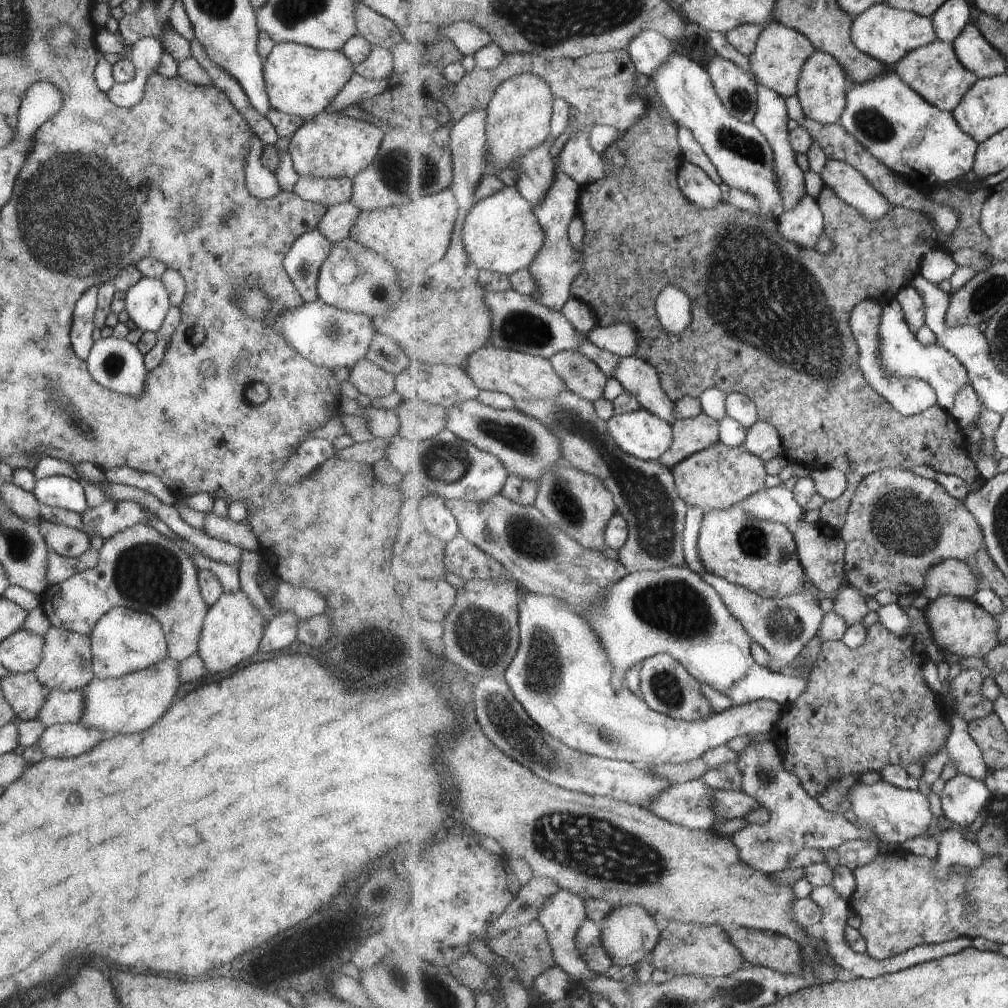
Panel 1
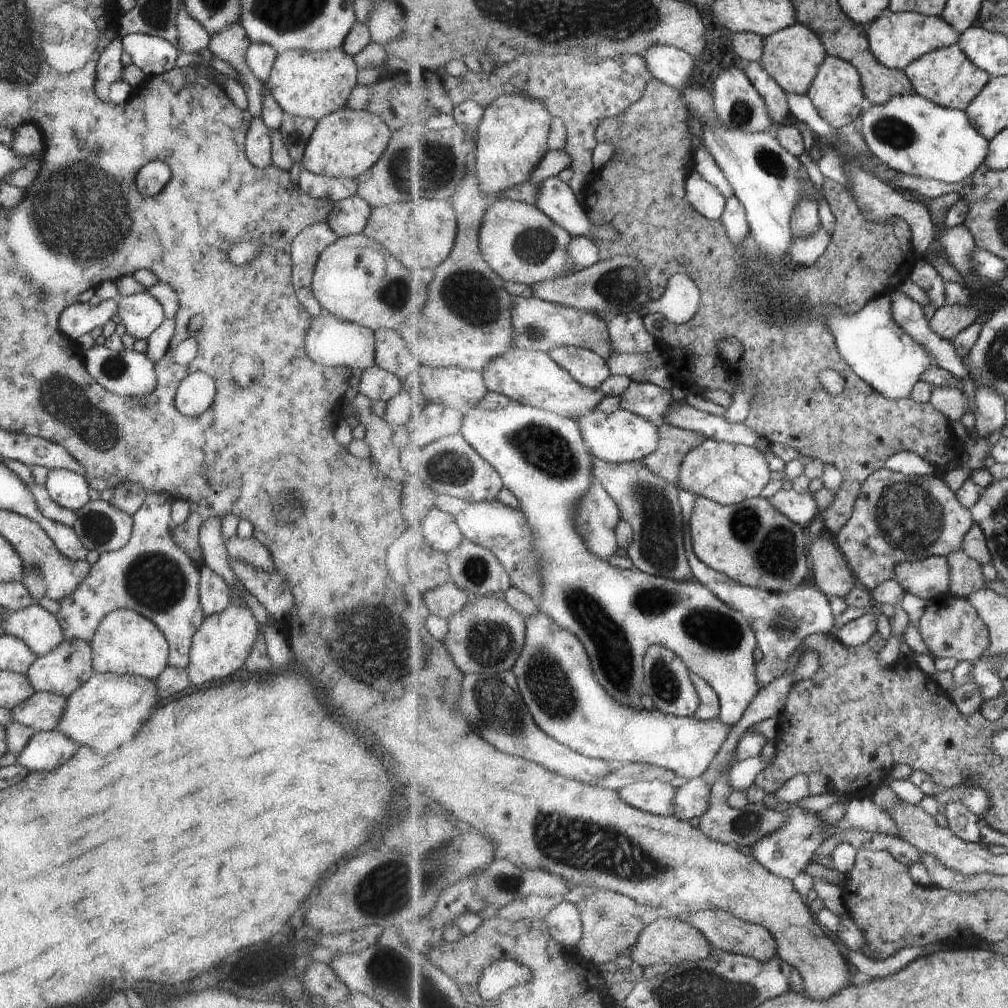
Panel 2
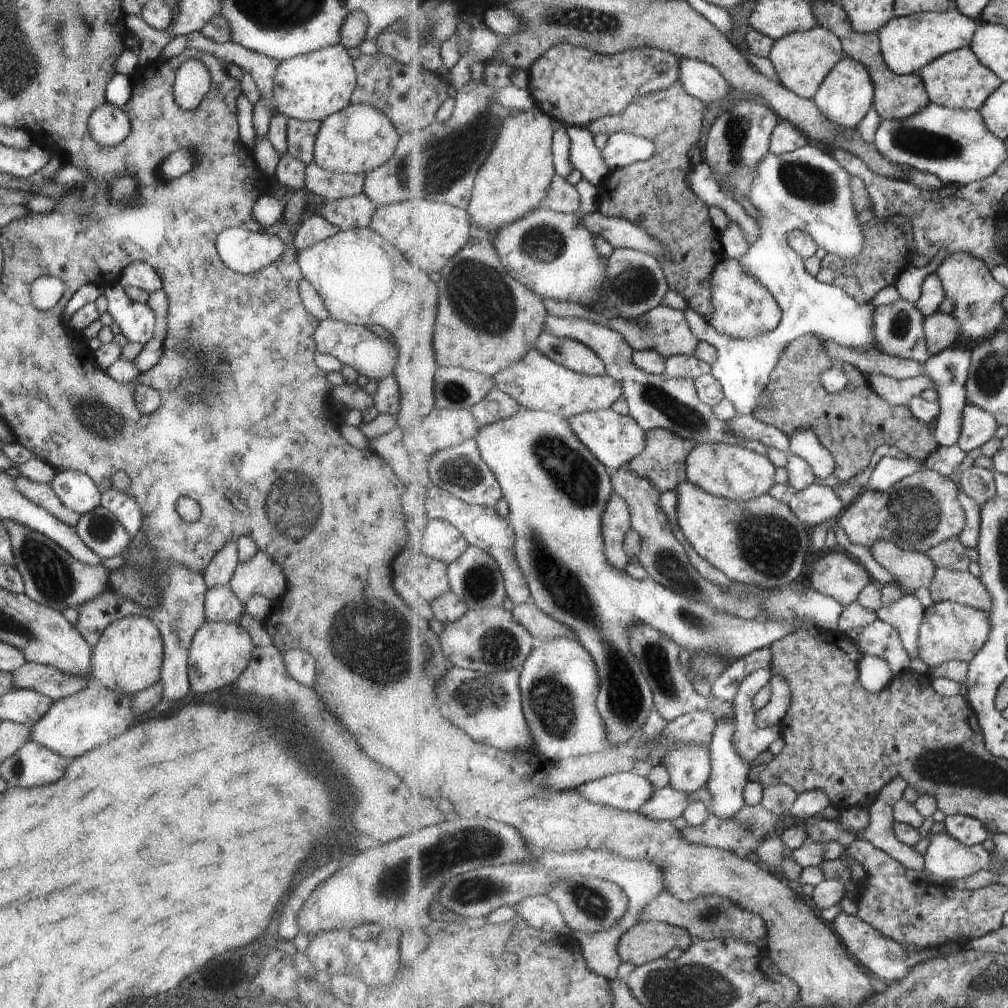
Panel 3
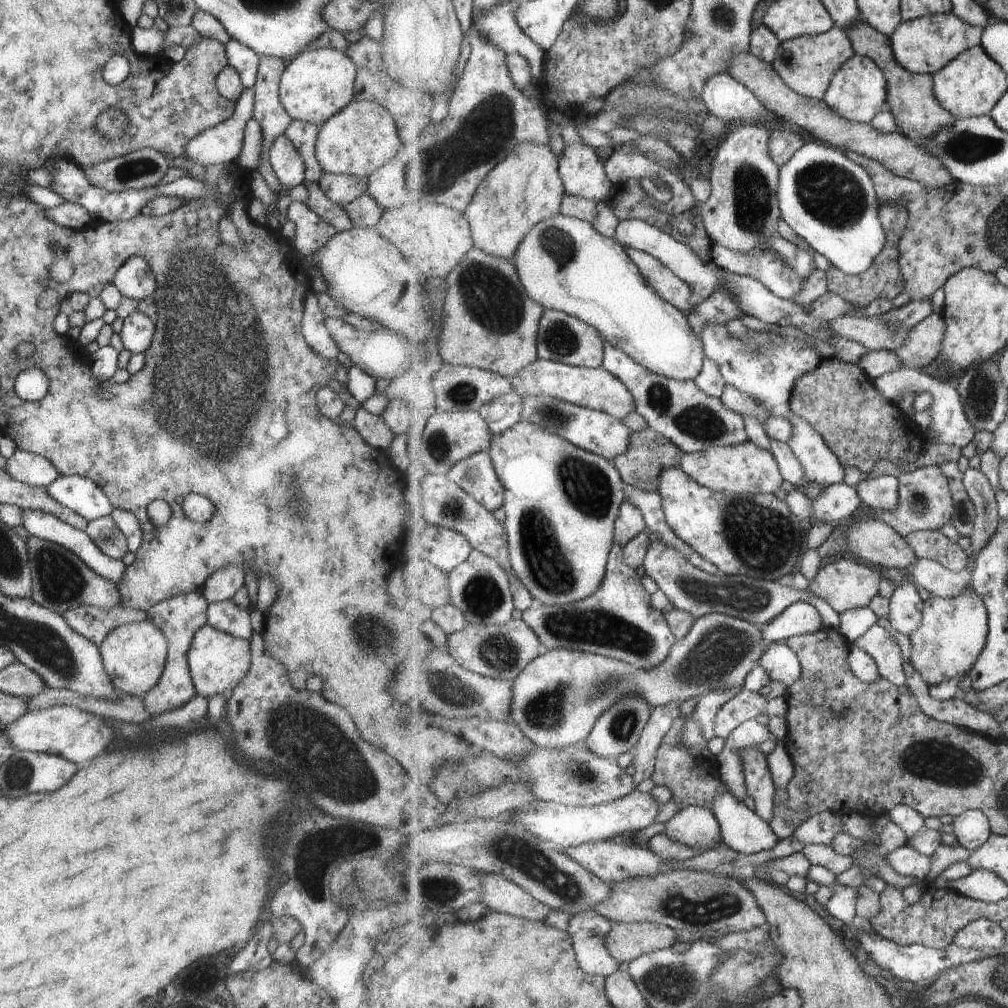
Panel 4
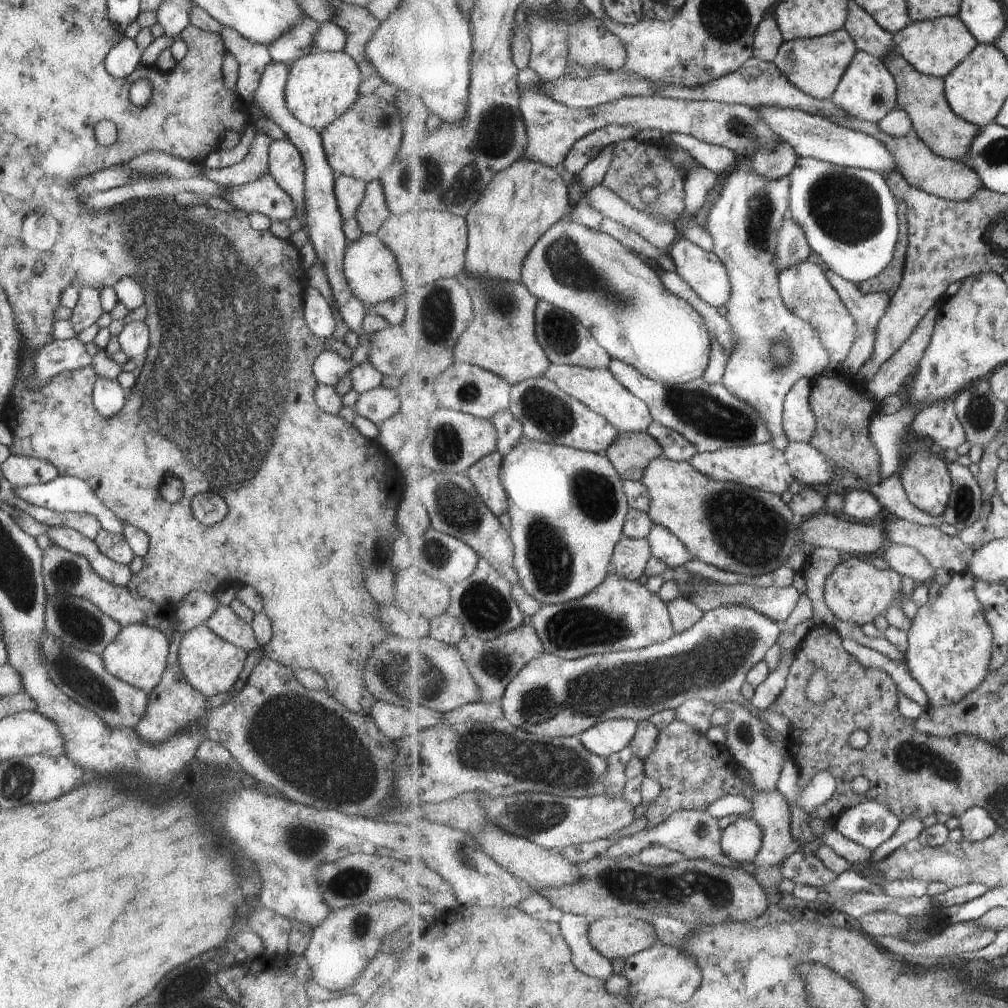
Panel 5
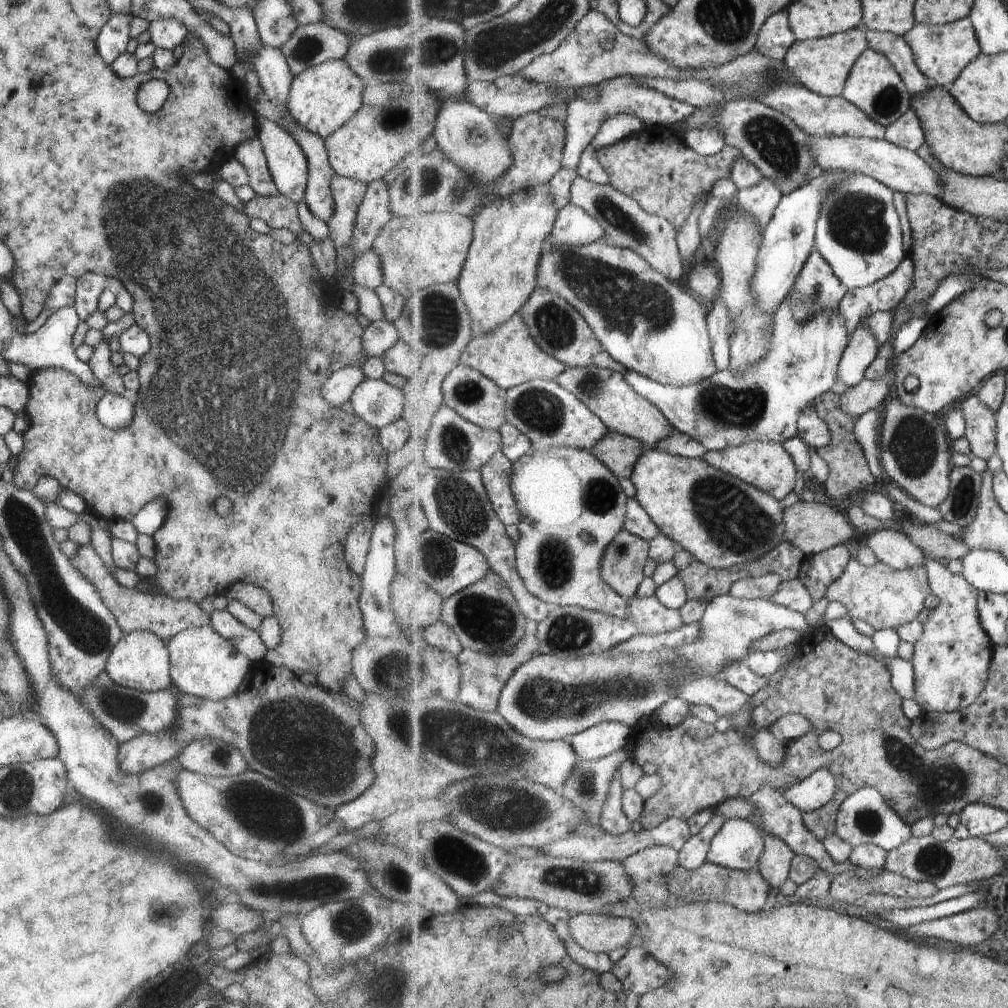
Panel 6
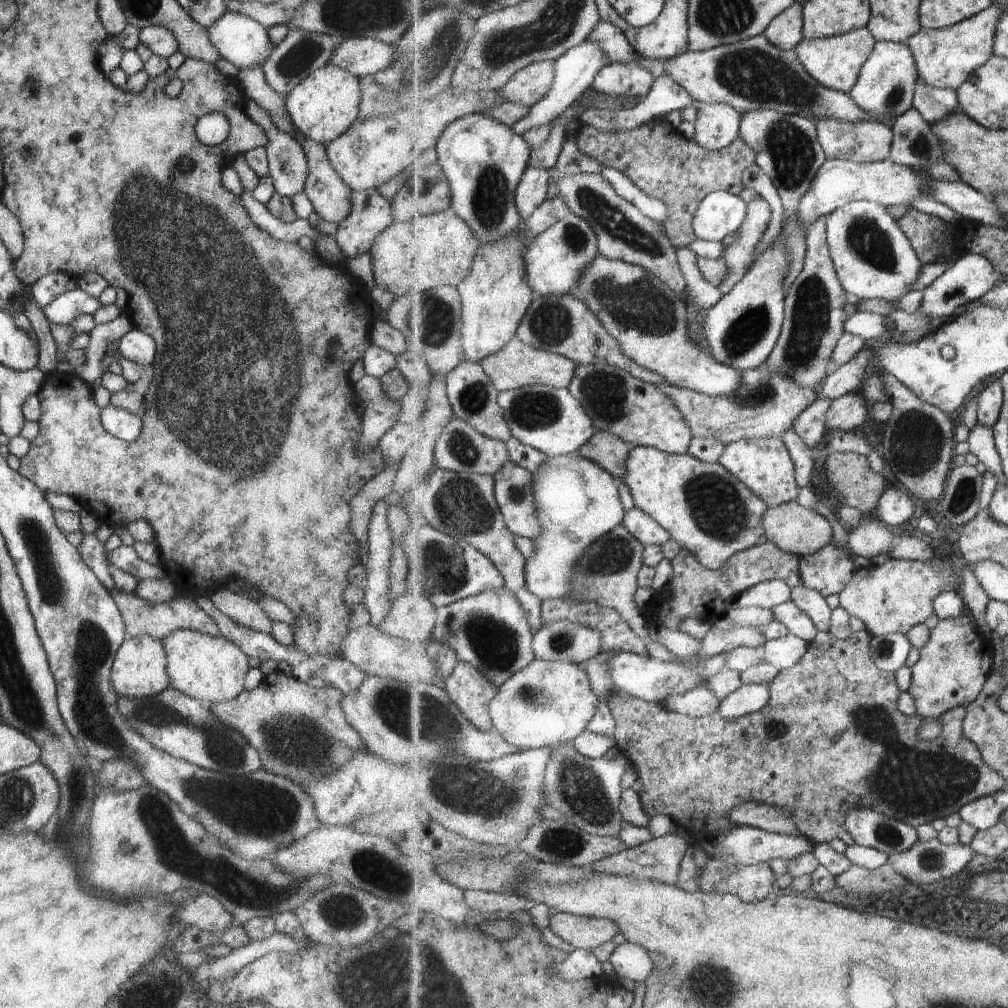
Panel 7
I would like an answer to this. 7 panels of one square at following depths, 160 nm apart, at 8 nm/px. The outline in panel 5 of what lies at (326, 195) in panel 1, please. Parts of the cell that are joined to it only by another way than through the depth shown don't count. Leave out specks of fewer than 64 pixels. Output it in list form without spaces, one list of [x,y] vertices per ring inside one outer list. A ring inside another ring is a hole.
[[[337,176],[334,180],[333,191],[339,208],[341,219],[348,220],[355,216],[357,206],[361,204],[367,183],[349,176]]]

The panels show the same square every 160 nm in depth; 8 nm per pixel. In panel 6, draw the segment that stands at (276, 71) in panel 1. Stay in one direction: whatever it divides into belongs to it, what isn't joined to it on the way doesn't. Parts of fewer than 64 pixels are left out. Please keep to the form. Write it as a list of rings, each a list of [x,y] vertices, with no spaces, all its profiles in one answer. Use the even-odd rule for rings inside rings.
[[[342,59],[324,60],[292,76],[286,107],[291,118],[302,128],[324,139],[363,106],[365,83]]]

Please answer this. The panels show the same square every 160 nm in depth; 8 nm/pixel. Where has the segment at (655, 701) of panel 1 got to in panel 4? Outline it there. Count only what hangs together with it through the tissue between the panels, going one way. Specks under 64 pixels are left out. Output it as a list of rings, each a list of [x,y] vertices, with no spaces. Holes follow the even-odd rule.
[[[625,500],[620,508],[620,516],[615,520],[615,530],[613,530],[613,546],[609,550],[607,566],[605,566],[605,578],[601,588],[588,599],[571,603],[562,607],[554,607],[537,603],[536,606],[528,608],[522,613],[523,620],[529,623],[529,626],[537,633],[542,640],[544,649],[566,648],[567,650],[576,650],[581,652],[595,653],[607,658],[617,659],[624,663],[645,668],[648,672],[663,664],[673,646],[679,641],[673,634],[669,626],[666,615],[653,606],[652,595],[644,587],[642,578],[635,572],[635,569],[626,567],[623,559],[623,547],[645,532],[648,524],[645,522],[644,514],[631,501]],[[743,689],[719,710],[715,718],[715,734],[727,740],[738,726],[757,718],[759,714],[786,718],[787,711],[788,704],[785,695],[767,699],[760,692]],[[669,702],[667,706],[657,706],[652,710],[652,718],[645,726],[634,754],[634,781],[636,786],[652,778],[656,770],[657,753],[664,738],[677,718],[681,717],[681,702]]]

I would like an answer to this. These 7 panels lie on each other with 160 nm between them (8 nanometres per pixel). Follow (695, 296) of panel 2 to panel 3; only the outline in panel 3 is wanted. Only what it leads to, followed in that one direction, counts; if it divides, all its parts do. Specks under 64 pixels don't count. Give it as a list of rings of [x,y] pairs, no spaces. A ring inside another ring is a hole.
[[[808,145],[780,155],[769,151],[764,162],[760,164],[760,168],[756,170],[756,177],[753,177],[749,194],[745,194],[747,200],[758,212],[755,222],[758,222],[760,233],[752,237],[751,248],[739,261],[749,274],[752,274],[767,290],[771,291],[771,294],[781,305],[783,318],[779,326],[774,331],[752,339],[736,339],[719,333],[707,318],[701,316],[688,304],[682,310],[692,333],[700,342],[708,342],[717,348],[718,359],[715,364],[712,364],[711,373],[719,380],[724,388],[726,398],[735,405],[739,415],[754,414],[758,408],[759,396],[766,390],[771,373],[775,370],[785,347],[802,336],[814,334],[822,339],[835,341],[845,348],[859,350],[861,353],[877,348],[873,332],[874,318],[877,307],[879,307],[877,303],[866,305],[857,302],[857,299],[851,297],[846,290],[821,282],[820,278],[814,277],[808,271],[808,266],[805,266],[806,258],[803,258],[797,250],[793,250],[789,244],[789,233],[799,229],[807,231],[817,241],[817,244],[828,253],[835,253],[844,259],[851,260],[861,256],[864,252],[867,235],[864,234],[863,223],[860,222],[859,212],[857,212],[853,200],[852,188],[854,184],[855,178],[848,173],[844,166],[841,166],[841,163],[830,151],[823,152],[815,146]]]

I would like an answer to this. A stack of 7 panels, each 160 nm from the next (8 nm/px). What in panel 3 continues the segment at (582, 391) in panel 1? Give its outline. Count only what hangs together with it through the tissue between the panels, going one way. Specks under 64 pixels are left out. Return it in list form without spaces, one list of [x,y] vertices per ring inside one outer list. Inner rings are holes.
[[[545,331],[535,348],[556,363],[588,377],[604,377],[608,374],[601,357],[585,343],[557,337]]]

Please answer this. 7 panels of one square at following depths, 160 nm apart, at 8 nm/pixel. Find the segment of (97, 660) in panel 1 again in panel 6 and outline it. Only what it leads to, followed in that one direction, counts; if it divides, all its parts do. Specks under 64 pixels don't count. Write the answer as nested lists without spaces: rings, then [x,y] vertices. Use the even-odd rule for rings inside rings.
[[[144,630],[123,633],[111,649],[104,670],[115,684],[141,692],[158,691],[170,684],[166,643],[156,634]]]

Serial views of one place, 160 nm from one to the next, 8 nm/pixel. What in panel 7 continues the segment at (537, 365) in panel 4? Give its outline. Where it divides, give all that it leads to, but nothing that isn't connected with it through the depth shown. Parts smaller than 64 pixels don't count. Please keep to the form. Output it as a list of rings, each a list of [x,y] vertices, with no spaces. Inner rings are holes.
[[[595,363],[579,365],[576,368],[576,376],[568,389],[580,399],[597,430],[616,434],[631,445],[657,447],[662,451],[678,455],[684,455],[688,452],[689,445],[694,437],[692,430],[689,428],[688,422],[674,400],[669,398],[669,395],[659,390],[654,384],[643,382],[641,379],[629,374],[629,371],[615,365]]]

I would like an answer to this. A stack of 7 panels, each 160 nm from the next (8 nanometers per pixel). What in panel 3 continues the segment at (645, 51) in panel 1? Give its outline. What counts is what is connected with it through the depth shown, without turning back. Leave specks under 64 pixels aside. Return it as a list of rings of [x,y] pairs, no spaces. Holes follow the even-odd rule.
[[[685,57],[680,58],[680,81],[690,95],[700,98],[706,105],[729,98],[733,87],[720,70]]]

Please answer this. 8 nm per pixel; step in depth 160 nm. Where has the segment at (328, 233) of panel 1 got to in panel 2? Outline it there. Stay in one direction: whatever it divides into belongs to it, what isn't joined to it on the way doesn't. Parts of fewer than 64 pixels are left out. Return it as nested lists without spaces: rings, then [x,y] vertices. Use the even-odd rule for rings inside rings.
[[[356,194],[332,203],[325,223],[338,236],[361,233],[371,207]]]

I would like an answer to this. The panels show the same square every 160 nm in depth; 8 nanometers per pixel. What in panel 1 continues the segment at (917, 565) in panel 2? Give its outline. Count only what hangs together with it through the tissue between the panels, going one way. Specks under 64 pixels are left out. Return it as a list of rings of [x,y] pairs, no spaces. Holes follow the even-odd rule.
[[[949,559],[934,566],[929,571],[925,586],[920,596],[926,596],[930,601],[941,595],[971,599],[980,588],[977,574],[961,559]]]

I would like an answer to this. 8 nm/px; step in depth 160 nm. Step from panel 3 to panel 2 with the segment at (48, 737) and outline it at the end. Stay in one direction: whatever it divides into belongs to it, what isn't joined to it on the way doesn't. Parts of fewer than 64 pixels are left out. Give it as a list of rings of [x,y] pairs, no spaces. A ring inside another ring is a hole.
[[[93,673],[65,699],[64,709],[53,729],[79,746],[111,750],[127,742],[156,709],[156,682],[135,675]]]

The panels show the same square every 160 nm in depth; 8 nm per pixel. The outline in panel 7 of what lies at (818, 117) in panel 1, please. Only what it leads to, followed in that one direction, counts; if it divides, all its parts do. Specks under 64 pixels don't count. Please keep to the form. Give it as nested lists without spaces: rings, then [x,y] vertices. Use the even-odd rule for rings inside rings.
[[[878,41],[872,56],[864,64],[856,85],[851,89],[851,98],[857,106],[877,119],[897,118],[914,107],[917,77],[919,74],[916,60],[909,45]]]

